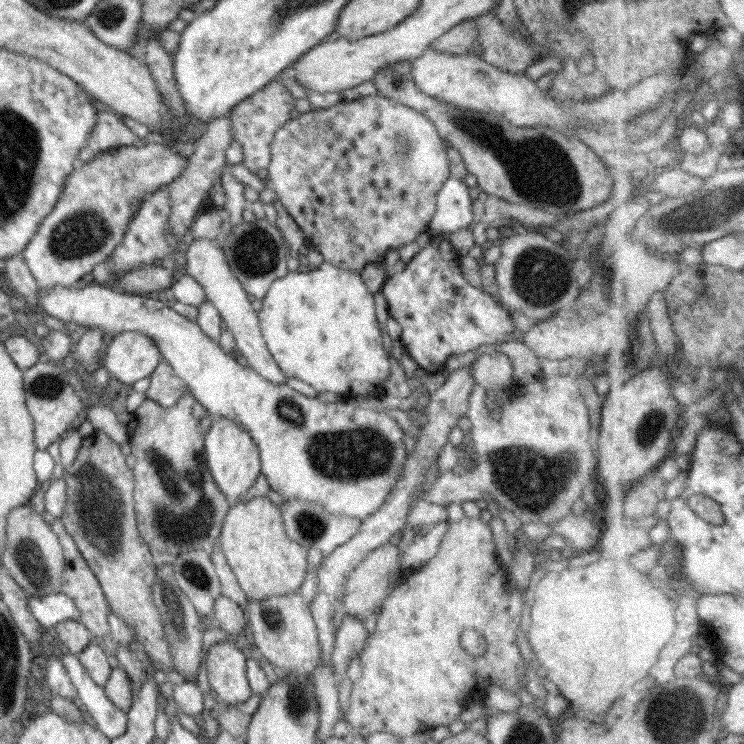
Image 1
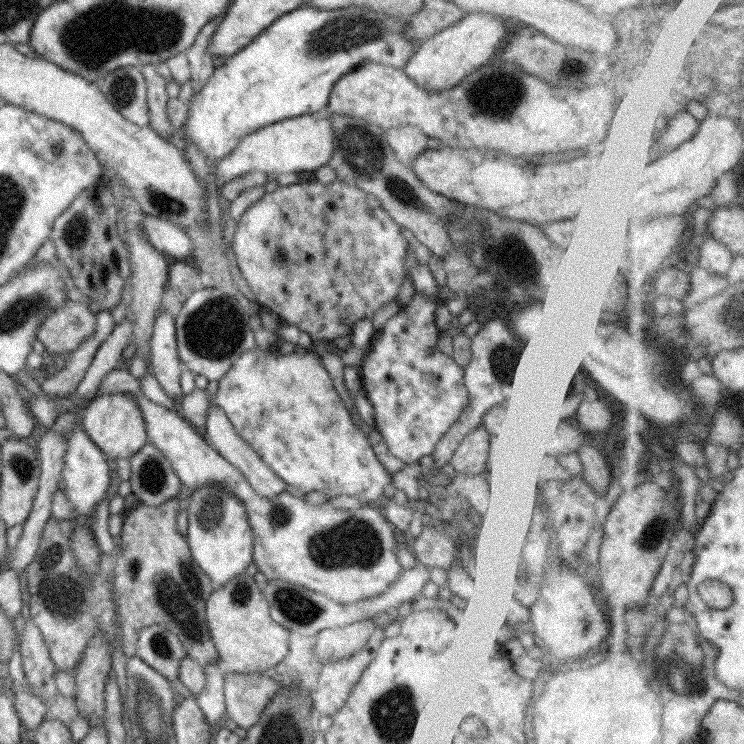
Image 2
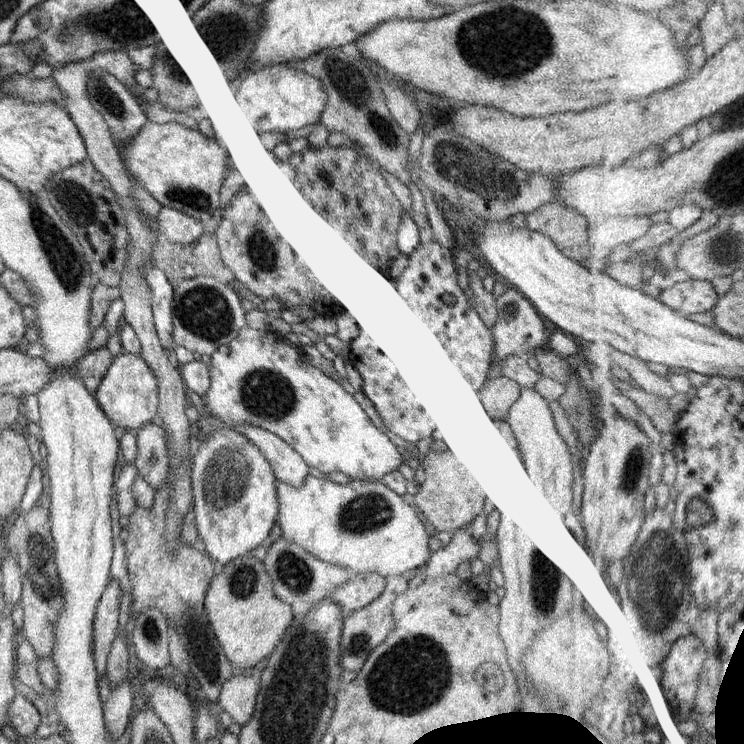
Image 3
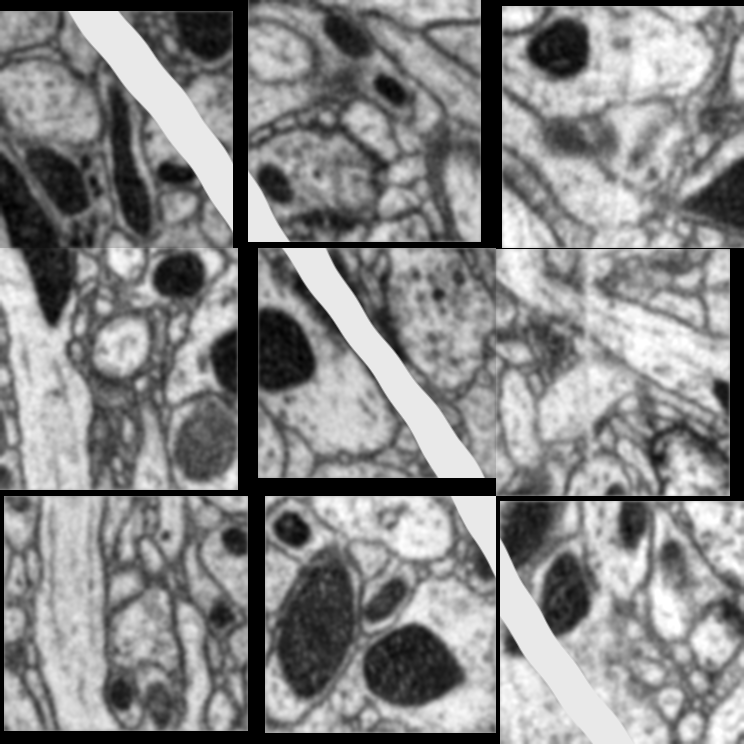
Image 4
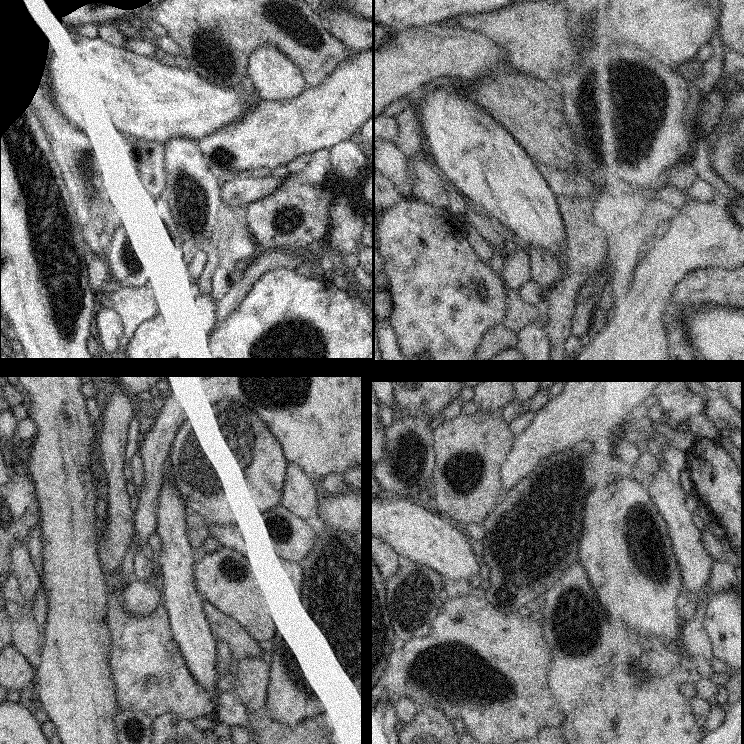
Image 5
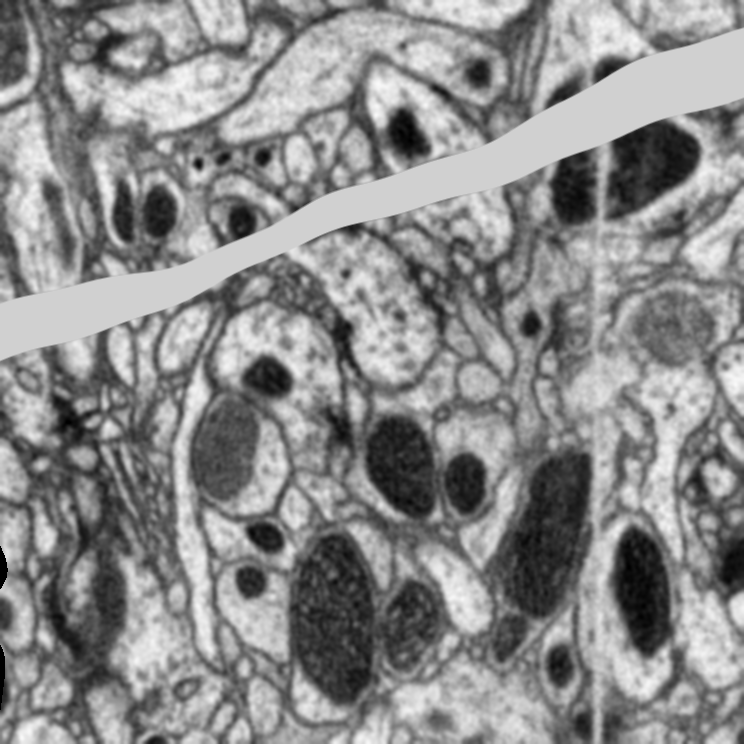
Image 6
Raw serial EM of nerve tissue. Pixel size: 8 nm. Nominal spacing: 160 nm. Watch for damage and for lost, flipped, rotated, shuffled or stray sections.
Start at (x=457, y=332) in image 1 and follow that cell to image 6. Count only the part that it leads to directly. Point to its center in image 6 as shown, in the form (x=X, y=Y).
(x=390, y=327)

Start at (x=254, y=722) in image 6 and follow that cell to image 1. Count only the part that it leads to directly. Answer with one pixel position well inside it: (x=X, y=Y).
(x=286, y=635)

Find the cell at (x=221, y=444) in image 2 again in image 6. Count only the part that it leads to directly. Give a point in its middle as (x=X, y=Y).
(x=295, y=509)

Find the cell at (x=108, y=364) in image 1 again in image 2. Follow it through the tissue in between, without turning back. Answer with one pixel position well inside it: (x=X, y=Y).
(x=116, y=426)

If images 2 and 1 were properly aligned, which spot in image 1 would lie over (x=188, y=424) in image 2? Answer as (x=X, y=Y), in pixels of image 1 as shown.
(x=218, y=336)

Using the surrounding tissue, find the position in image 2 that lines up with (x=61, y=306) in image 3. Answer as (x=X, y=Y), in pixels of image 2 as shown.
(x=57, y=334)

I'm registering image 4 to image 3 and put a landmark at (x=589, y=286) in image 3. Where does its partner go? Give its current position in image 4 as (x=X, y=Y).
(x=580, y=293)

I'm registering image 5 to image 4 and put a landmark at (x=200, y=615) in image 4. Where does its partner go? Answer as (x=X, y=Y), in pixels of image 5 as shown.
(x=205, y=649)

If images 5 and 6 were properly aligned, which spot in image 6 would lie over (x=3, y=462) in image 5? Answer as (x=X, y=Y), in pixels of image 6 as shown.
(x=37, y=480)

